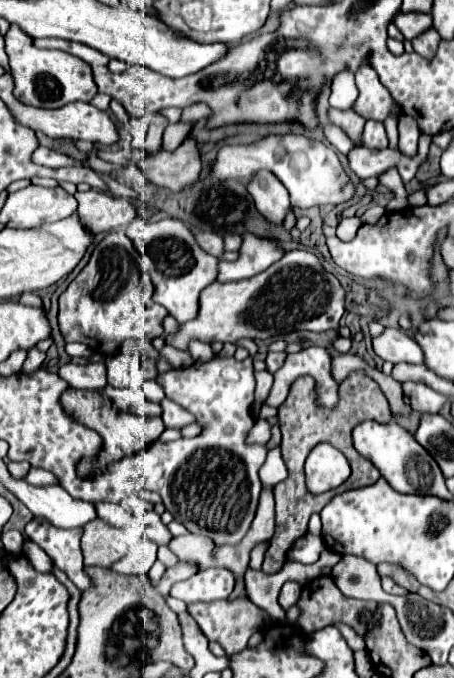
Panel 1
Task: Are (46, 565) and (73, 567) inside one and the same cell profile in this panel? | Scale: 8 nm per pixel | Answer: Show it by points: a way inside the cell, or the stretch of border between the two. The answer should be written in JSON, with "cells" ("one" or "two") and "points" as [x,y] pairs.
{"cells":"two","points":[[29,539],[36,542],[36,545],[39,545],[47,552],[53,561],[54,567]]}

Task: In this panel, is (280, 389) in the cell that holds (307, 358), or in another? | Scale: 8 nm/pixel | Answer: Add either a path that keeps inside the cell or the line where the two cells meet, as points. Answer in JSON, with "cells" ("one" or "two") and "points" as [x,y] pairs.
{"cells":"one","points":[[304,370],[280,379]]}

